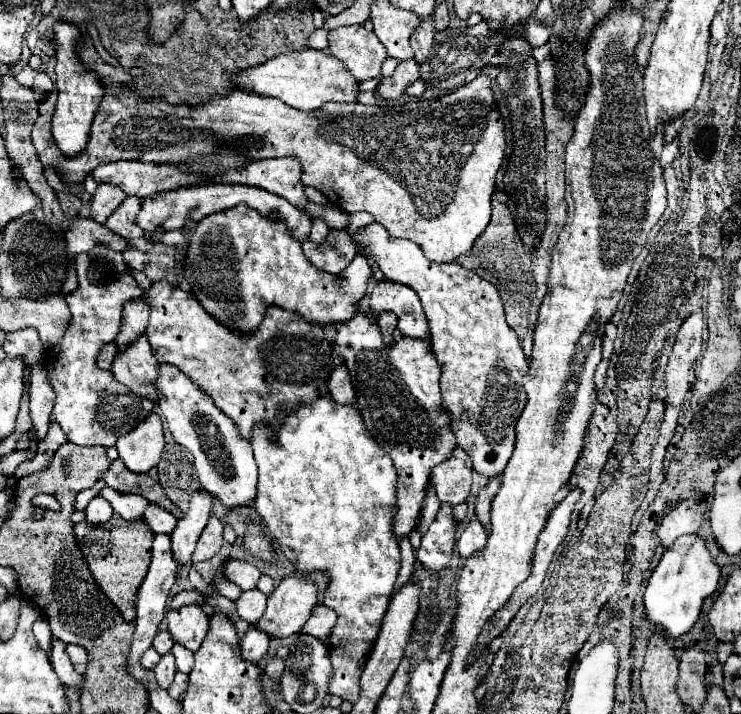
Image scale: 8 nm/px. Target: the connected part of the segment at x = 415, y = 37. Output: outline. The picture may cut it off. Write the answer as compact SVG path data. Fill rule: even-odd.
M433 17L421 19L417 31L413 31L413 35L411 35L411 47L413 47L415 59L417 59L419 63L427 57L427 53L429 53L429 49L431 49L431 43L433 43L435 31L437 31L437 29L435 29Z

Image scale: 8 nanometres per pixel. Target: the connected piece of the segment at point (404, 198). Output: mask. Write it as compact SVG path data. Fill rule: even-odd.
M477 75L471 83L465 83L461 85L457 91L449 93L449 95L443 95L439 99L431 99L431 101L411 101L411 103L405 103L401 107L367 107L367 105L361 105L361 103L327 103L323 109L319 111L299 111L299 109L293 109L285 103L281 103L279 99L273 99L273 97L263 97L263 95L253 95L253 93L247 93L247 91L231 91L227 97L217 97L213 99L211 103L205 103L205 105L197 105L197 107L187 107L187 105L169 105L161 99L151 99L151 101L143 101L135 97L133 91L129 89L123 89L123 91L113 91L113 93L107 93L103 97L103 103L93 119L93 129L91 129L91 137L89 137L89 145L87 149L77 155L75 159L67 159L61 155L61 151L57 149L55 141L53 141L53 135L51 135L51 115L53 115L53 109L55 109L55 99L57 99L57 93L49 93L41 103L39 103L39 117L33 125L33 145L37 149L37 157L41 159L43 165L51 165L51 167L57 167L59 173L65 177L65 181L69 183L83 183L83 179L99 165L103 163L111 163L111 161L121 161L121 159L131 159L131 161L149 161L149 163L169 163L169 165L175 165L175 163L185 163L189 159L195 159L199 155L207 155L211 153L217 145L227 145L227 147L235 147L235 149L241 149L245 155L249 155L253 161L255 159L271 159L271 157L281 157L281 155L289 155L289 157L297 157L301 161L301 167L303 167L303 183L309 185L309 187L315 187L319 189L335 207L347 211L347 213L355 213L355 211L367 211L375 217L375 221L379 225L383 225L387 229L387 233L391 237L405 237L409 241L413 241L415 245L421 247L421 251L425 253L427 259L435 261L435 263L451 263L455 261L459 255L467 253L471 249L471 245L475 243L475 239L485 231L489 219L491 219L491 195L495 193L495 173L499 171L499 167L503 165L503 157L505 157L505 123L503 123L503 115L499 113L497 109L497 103L495 103L495 97L493 97L493 89L491 89L491 79L487 75Z

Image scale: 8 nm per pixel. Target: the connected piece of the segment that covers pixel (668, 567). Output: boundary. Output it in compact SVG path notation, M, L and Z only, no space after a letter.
M685 535L665 549L645 589L645 611L653 625L671 637L687 633L701 613L705 597L709 597L721 579L721 567L711 557L705 541L699 535Z

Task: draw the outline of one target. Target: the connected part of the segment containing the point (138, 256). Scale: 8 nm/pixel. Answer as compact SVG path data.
M131 247L129 251L123 251L123 261L127 265L127 271L143 271L149 265L149 257L145 251L137 251Z

